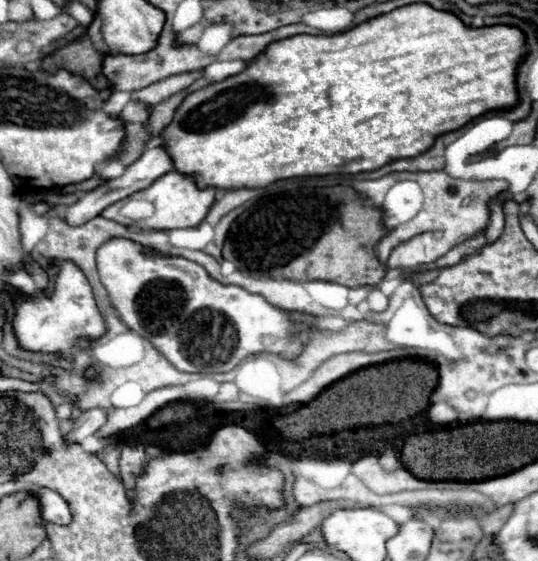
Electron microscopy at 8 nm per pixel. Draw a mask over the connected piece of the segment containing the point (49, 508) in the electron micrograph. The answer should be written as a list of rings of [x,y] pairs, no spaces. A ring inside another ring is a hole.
[[[32,487],[32,491],[38,497],[44,521],[56,523],[56,525],[68,525],[72,521],[72,511],[70,511],[68,503],[64,503],[60,493],[46,489],[46,487]]]

